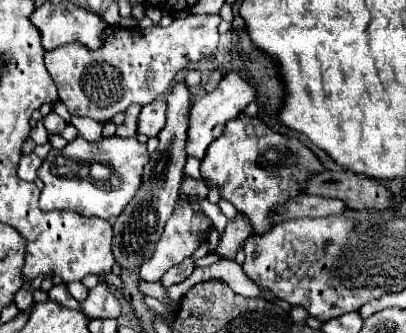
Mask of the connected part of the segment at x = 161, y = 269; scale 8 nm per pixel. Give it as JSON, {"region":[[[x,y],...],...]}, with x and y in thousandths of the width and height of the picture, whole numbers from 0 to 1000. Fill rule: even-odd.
{"region":[[[461,592],[441,598],[431,634],[421,640],[416,664],[406,670],[406,688],[401,688],[401,700],[397,700],[397,718],[387,724],[382,760],[372,766],[372,778],[362,778],[362,784],[347,796],[342,832],[357,838],[357,844],[392,844],[397,826],[401,826],[416,802],[446,790],[456,772],[470,772],[470,766],[485,754],[485,742],[490,742],[490,730],[495,730],[495,712],[515,694],[515,682],[520,682],[520,658],[515,658],[505,640],[485,640],[485,634],[470,622],[470,610],[466,610]]]}

